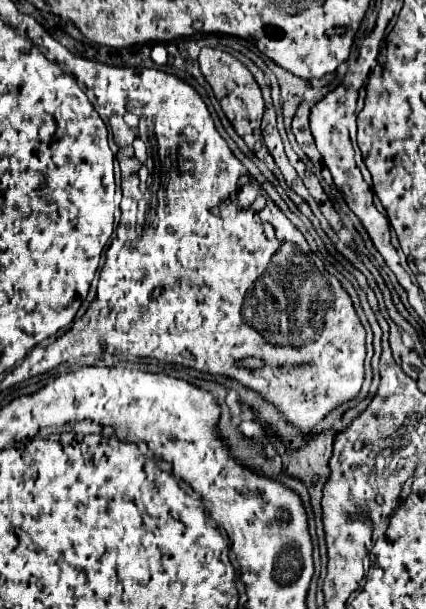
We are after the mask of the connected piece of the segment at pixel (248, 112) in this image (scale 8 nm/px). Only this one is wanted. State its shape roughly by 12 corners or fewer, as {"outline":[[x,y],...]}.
{"outline":[[203,48],[199,66],[249,150],[279,172],[261,138],[263,98],[231,54]]}

